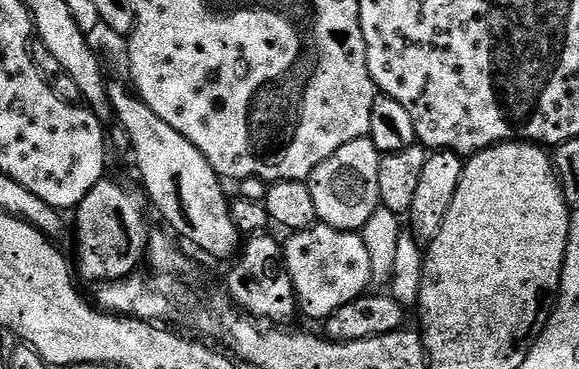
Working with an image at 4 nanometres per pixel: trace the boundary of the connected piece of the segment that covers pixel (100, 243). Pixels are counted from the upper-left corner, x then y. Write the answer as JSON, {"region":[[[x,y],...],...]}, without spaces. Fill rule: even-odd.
{"region":[[[105,176],[89,190],[73,216],[73,228],[77,230],[77,272],[90,284],[130,277],[139,262],[144,261],[149,244],[146,220],[149,200],[146,193],[138,187],[135,189],[125,182],[110,178]]]}

